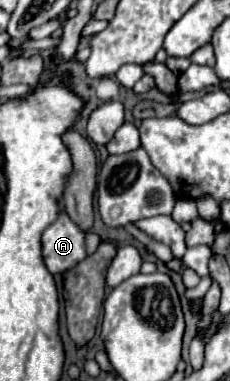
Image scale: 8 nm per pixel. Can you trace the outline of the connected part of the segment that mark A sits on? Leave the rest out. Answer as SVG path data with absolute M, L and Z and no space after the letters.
M61 208L57 222L43 232L45 266L51 274L63 274L75 268L85 256L85 236Z

